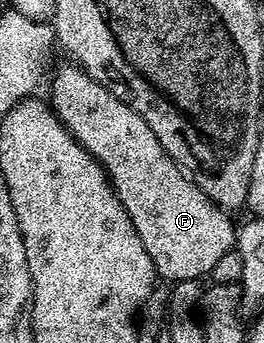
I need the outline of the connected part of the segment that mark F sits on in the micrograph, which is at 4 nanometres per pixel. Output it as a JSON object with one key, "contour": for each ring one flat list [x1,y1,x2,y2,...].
{"contour":[[69,64,55,71,48,104,61,119,62,126,102,164,114,184,114,194,120,199,136,235,140,235,140,243,144,243,144,251,148,251,148,259,152,259,155,274,159,278,167,277,170,283,196,281,210,275,224,254,235,248,236,225,230,222,231,214,196,187,194,180,160,147,160,139,156,139,152,127,144,123,136,110,128,107,103,82,87,75,85,69]]}

